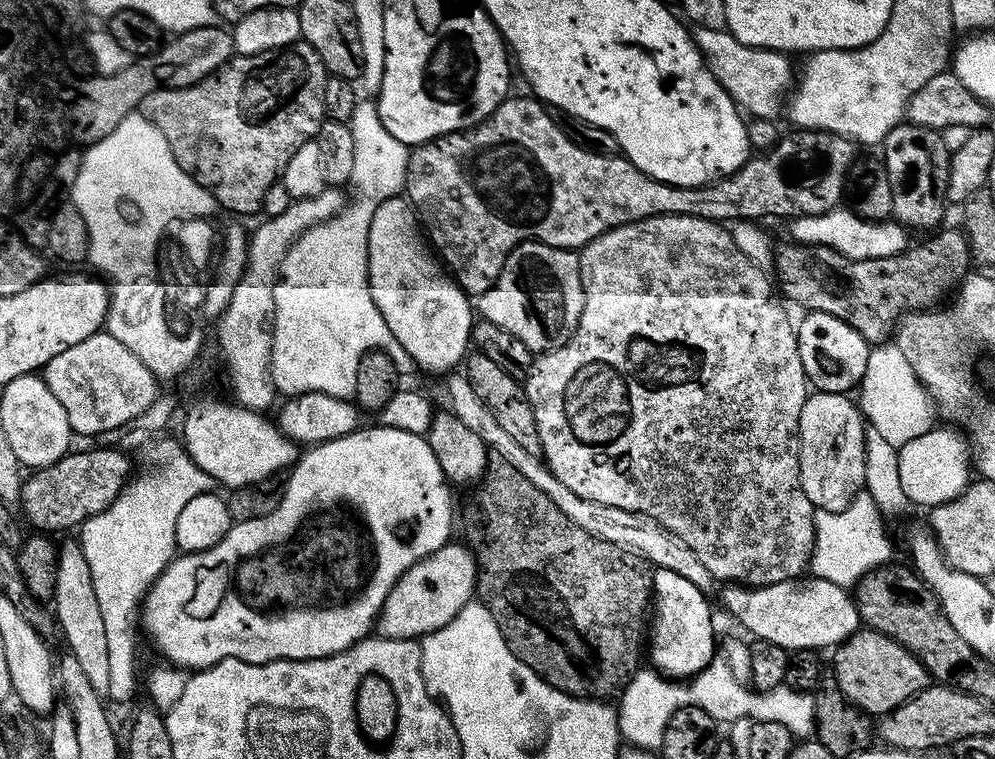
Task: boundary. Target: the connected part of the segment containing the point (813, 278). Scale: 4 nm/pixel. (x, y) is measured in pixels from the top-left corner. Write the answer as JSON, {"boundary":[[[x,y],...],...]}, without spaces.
{"boundary":[[[947,228],[929,235],[932,237],[917,248],[912,246],[897,256],[873,260],[851,260],[821,244],[787,242],[774,252],[779,291],[808,312],[825,312],[842,318],[869,345],[882,345],[895,333],[905,314],[935,309],[939,305],[936,303],[968,275],[968,238],[963,231]]]}

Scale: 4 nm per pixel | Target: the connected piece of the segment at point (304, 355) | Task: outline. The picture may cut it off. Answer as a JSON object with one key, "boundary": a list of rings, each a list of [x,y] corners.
{"boundary":[[[357,99],[350,127],[354,134],[354,174],[350,184],[360,193],[357,194],[356,201],[353,204],[351,201],[337,216],[306,230],[292,243],[280,265],[280,279],[274,290],[276,318],[272,325],[272,385],[277,393],[288,398],[300,396],[304,392],[352,398],[355,394],[359,360],[369,349],[388,346],[386,344],[392,347],[390,355],[400,376],[407,378],[414,372],[410,354],[402,350],[402,342],[393,340],[390,326],[386,326],[386,318],[382,318],[378,306],[374,306],[374,298],[368,285],[370,218],[374,218],[374,210],[381,202],[404,192],[410,148],[409,145],[398,142],[398,138],[394,138],[394,134],[390,134],[390,130],[382,126],[382,118],[373,99]]]}

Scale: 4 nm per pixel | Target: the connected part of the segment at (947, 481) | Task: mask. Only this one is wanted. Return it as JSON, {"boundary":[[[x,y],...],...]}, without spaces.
{"boundary":[[[933,426],[921,437],[899,445],[898,451],[898,475],[902,477],[902,490],[913,505],[945,504],[958,498],[958,494],[962,494],[970,483],[970,445],[955,427]]]}

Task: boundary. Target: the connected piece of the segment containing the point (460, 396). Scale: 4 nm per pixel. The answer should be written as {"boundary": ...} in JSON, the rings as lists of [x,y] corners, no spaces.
{"boundary":[[[449,375],[445,379],[449,379],[444,384],[447,411],[456,416],[458,422],[462,422],[462,426],[474,430],[474,434],[478,434],[478,438],[482,438],[485,446],[495,455],[510,462],[510,466],[514,466],[514,470],[518,470],[522,478],[534,482],[534,486],[538,486],[538,490],[542,490],[542,494],[546,494],[546,498],[550,498],[550,502],[554,502],[554,506],[558,506],[558,510],[562,510],[562,514],[566,514],[566,518],[570,518],[574,526],[582,526],[582,530],[586,530],[586,534],[594,534],[594,538],[614,542],[614,546],[622,546],[626,550],[638,553],[656,568],[674,570],[674,574],[682,574],[686,582],[694,582],[698,590],[702,590],[705,594],[711,593],[714,581],[710,570],[702,566],[698,554],[694,554],[694,550],[690,550],[690,546],[686,546],[682,538],[670,534],[670,530],[663,528],[657,520],[650,518],[645,512],[618,510],[618,506],[602,506],[602,502],[590,502],[590,498],[578,498],[578,494],[574,494],[570,486],[566,486],[559,478],[554,478],[554,474],[540,456],[522,450],[522,446],[514,442],[514,437],[503,426],[498,426],[498,418],[494,418],[494,414],[486,410],[486,402],[482,402],[482,398],[474,394],[474,386],[470,386],[467,375],[456,375]]]}

